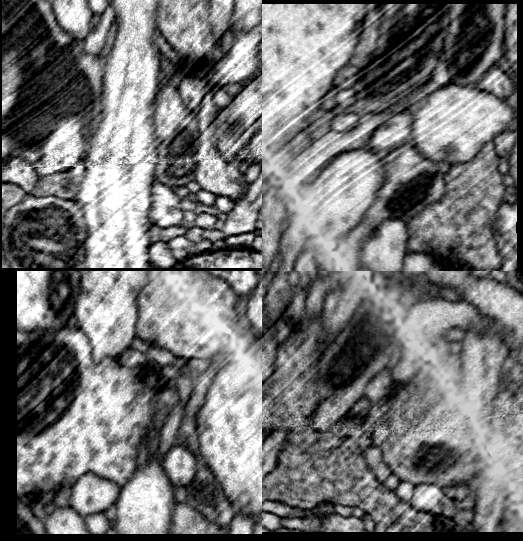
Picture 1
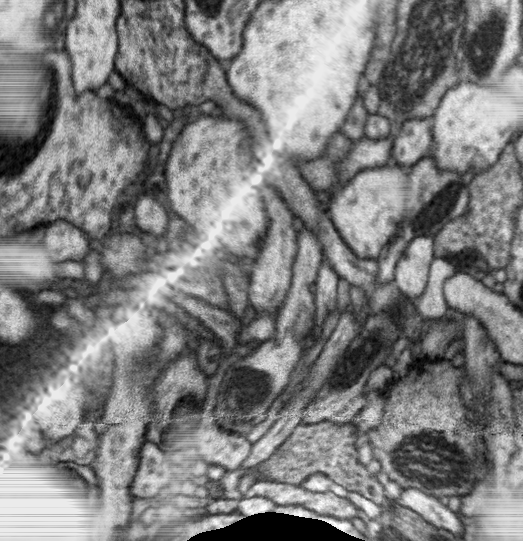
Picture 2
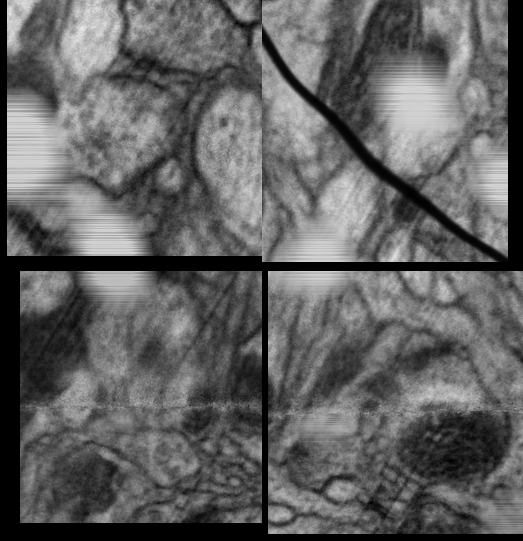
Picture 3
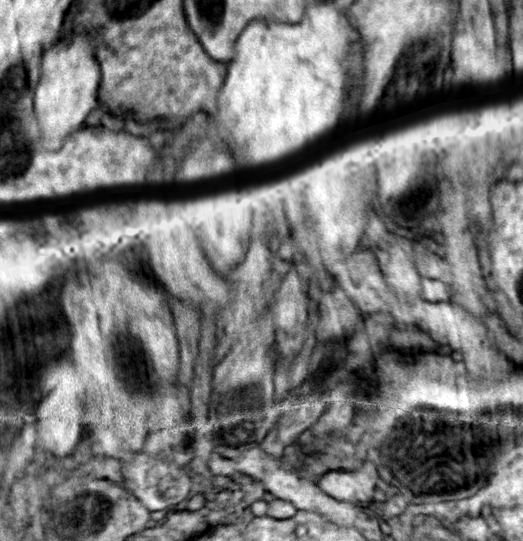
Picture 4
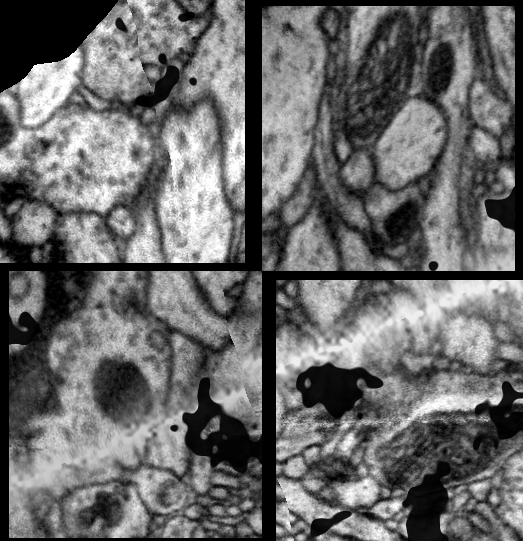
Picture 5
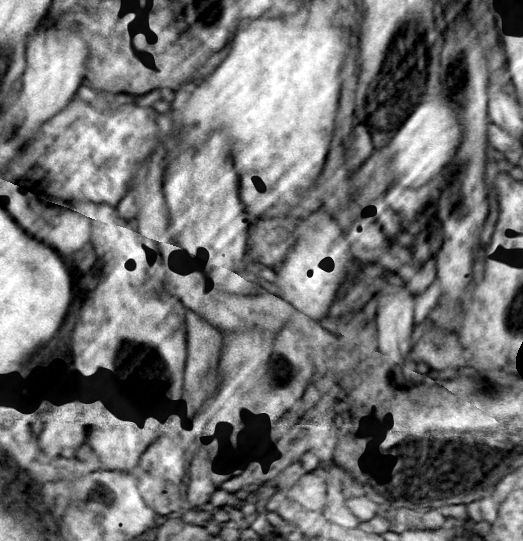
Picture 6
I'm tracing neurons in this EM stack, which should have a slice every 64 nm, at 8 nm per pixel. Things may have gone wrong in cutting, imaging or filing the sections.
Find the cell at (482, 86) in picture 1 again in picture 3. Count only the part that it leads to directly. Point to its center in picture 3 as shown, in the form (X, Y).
(474, 97)

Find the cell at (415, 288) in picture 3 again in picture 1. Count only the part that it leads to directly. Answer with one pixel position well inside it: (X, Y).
(384, 250)

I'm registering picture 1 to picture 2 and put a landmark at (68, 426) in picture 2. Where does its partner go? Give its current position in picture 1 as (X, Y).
(59, 167)

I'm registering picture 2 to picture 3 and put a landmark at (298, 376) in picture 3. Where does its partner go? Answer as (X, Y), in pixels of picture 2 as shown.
(302, 382)

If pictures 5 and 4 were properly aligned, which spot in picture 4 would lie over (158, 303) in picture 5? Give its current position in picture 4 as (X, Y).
(161, 264)

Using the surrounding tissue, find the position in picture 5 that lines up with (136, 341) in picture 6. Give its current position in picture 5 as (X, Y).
(116, 360)

